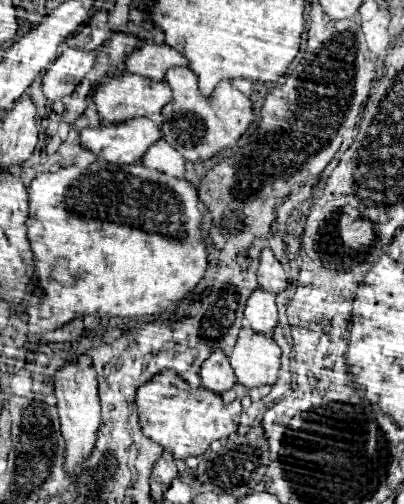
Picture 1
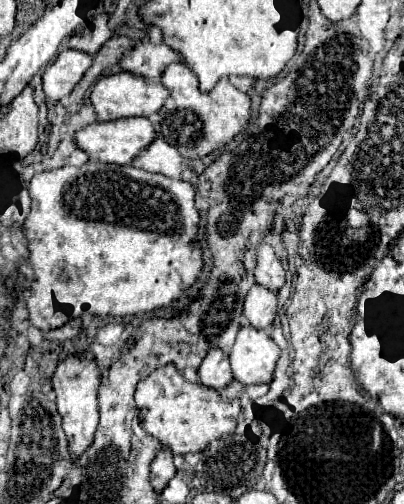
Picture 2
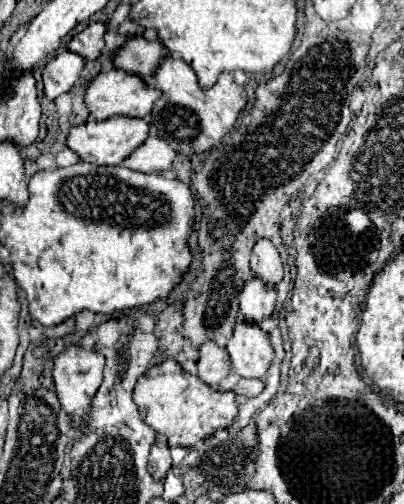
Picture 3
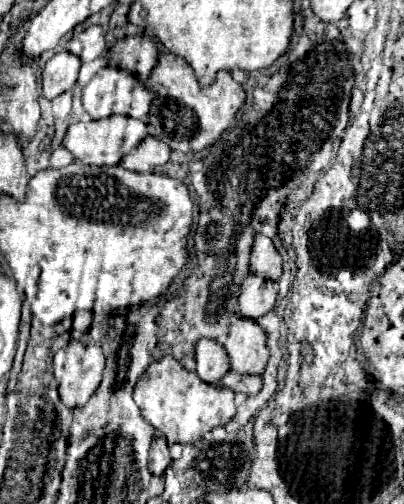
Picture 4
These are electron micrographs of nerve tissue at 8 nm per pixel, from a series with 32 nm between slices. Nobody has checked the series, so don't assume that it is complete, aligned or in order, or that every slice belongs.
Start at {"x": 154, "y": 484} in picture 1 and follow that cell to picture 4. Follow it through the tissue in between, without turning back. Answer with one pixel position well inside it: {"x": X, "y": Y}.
{"x": 160, "y": 457}

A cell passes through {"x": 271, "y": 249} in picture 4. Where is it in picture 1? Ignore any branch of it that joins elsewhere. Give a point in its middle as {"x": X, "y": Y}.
{"x": 272, "y": 276}

